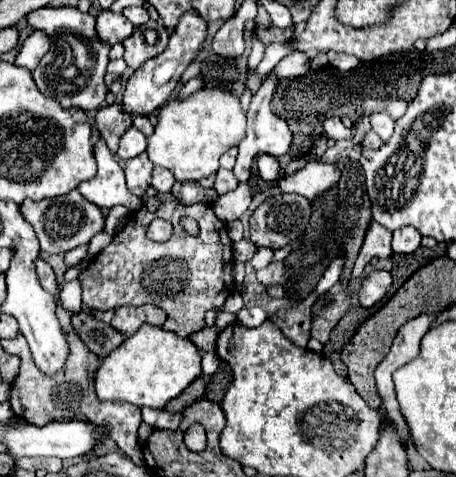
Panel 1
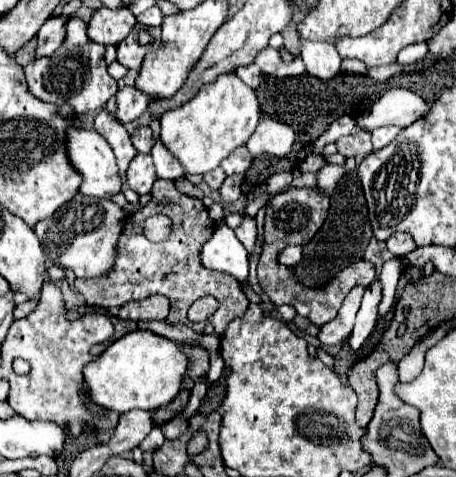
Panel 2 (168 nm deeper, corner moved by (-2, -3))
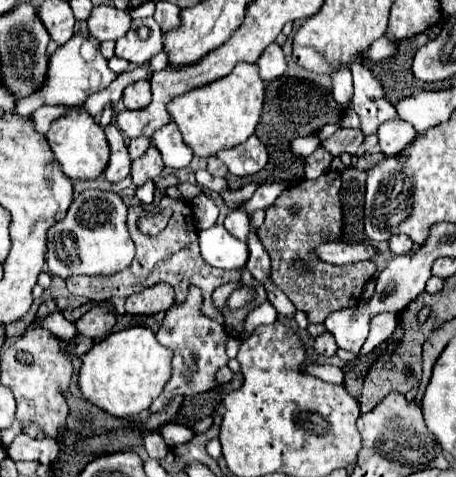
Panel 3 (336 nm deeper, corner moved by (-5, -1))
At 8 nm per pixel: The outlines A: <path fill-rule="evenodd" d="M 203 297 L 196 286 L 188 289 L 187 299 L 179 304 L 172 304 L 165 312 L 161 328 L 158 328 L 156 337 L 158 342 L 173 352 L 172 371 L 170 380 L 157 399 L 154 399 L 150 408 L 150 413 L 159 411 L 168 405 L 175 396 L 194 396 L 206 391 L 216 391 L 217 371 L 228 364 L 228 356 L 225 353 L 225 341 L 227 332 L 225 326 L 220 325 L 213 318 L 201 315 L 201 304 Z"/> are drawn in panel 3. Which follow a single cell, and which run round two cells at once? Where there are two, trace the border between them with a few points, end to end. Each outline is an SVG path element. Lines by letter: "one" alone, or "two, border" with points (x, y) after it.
A: one

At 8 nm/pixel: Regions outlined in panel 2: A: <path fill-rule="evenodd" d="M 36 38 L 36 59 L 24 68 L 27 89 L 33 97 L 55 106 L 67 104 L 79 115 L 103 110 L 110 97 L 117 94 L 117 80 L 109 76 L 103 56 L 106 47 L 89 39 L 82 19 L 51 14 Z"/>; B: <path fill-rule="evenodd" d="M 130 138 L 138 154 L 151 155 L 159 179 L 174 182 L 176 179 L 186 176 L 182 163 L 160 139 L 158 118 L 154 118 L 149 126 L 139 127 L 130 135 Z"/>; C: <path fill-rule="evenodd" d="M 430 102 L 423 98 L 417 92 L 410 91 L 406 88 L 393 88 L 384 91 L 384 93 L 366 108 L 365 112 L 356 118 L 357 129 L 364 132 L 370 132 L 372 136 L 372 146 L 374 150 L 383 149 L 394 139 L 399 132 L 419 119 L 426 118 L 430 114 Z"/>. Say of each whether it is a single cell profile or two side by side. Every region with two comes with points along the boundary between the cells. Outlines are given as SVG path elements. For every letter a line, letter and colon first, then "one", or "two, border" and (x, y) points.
A: two, border (69, 18), (65, 26), (64, 38), (58, 49), (51, 54), (36, 58)
B: two, border (149, 126), (153, 138), (150, 153)
C: two, border (401, 129), (394, 124), (388, 124), (381, 125), (370, 132)

